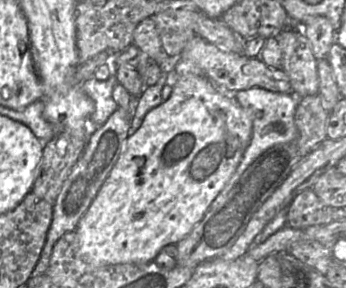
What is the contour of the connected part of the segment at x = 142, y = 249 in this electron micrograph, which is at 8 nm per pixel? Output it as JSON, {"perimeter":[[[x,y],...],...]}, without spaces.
{"perimeter":[[[150,17],[135,28],[132,44],[154,60],[161,72],[167,73],[166,83],[172,92],[167,100],[151,109],[137,131],[128,136],[107,179],[75,229],[80,258],[94,266],[154,261],[163,246],[177,244],[185,238],[234,173],[252,134],[249,112],[233,96],[227,96],[228,92],[236,91],[221,90],[204,76],[176,75],[174,66],[180,57],[166,54]]]}

